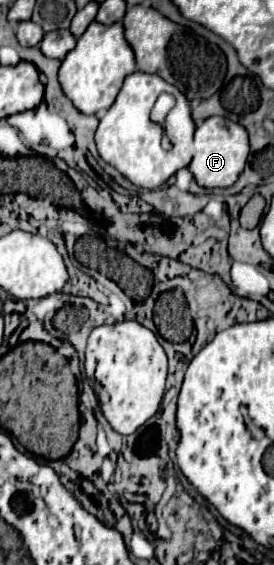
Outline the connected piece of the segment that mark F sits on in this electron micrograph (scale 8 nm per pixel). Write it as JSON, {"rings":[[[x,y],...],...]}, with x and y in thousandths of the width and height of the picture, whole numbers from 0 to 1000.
{"rings":[[[763,207],[712,232],[712,278],[690,292],[734,331],[843,331],[909,278],[909,246],[894,225],[814,207]]]}

